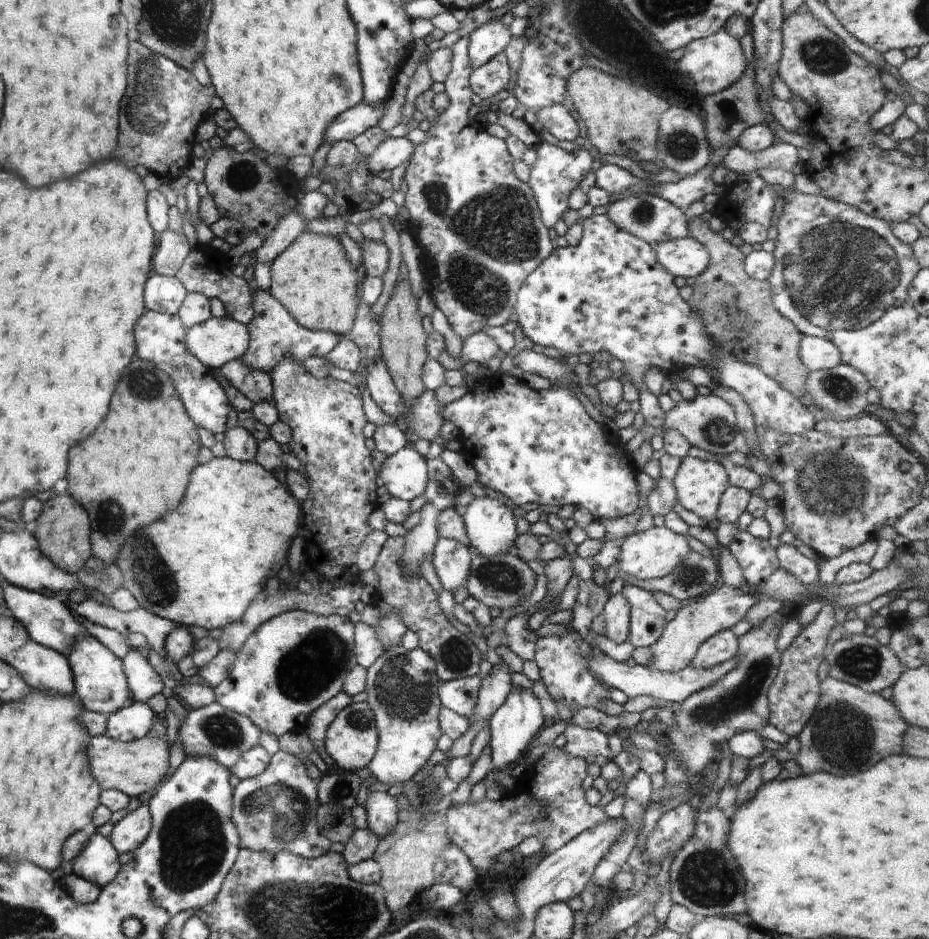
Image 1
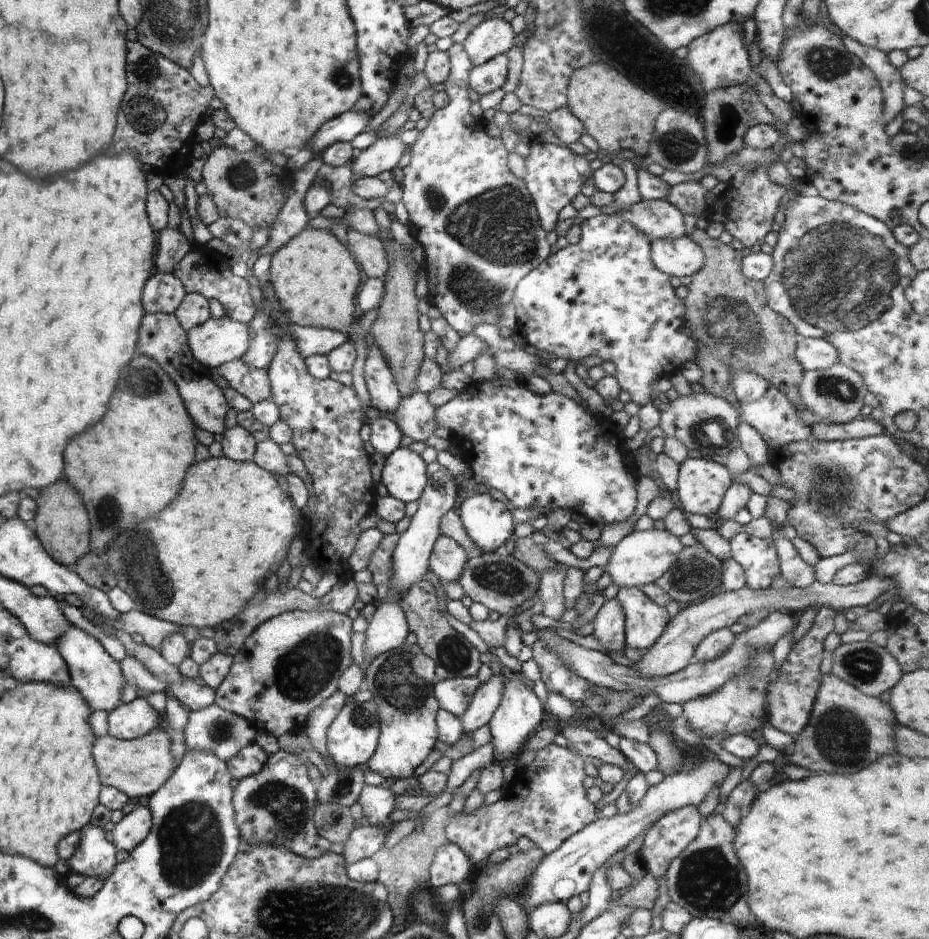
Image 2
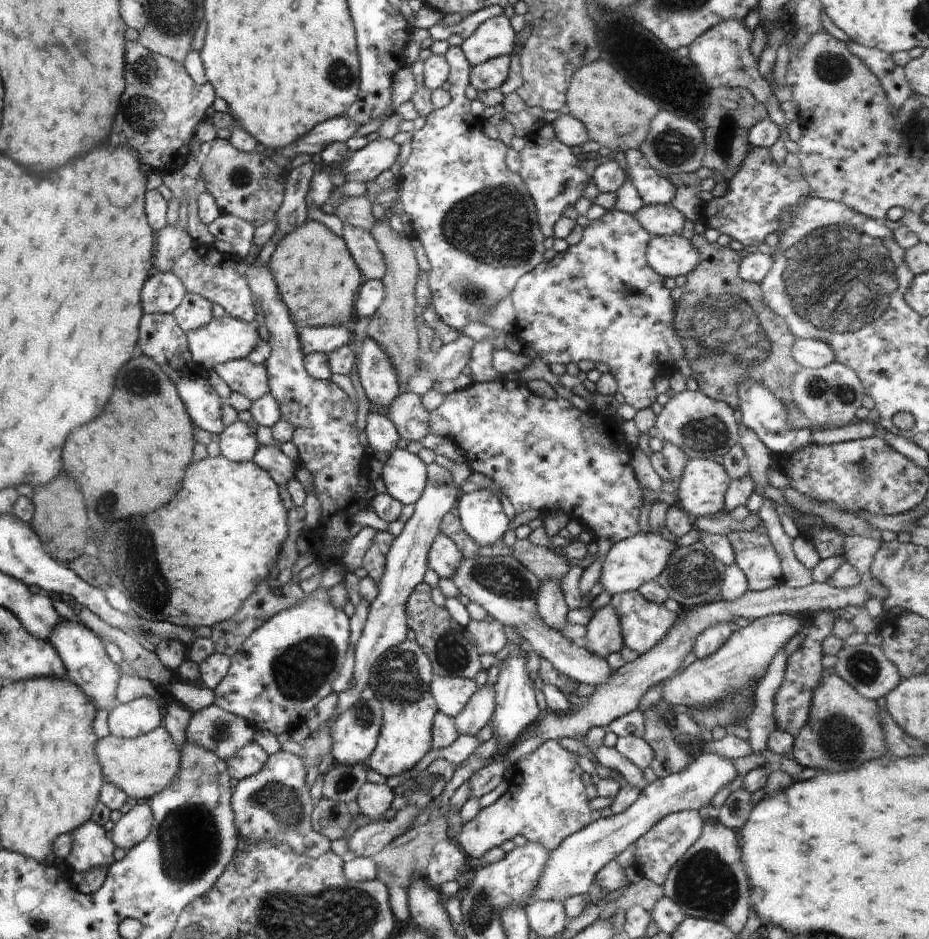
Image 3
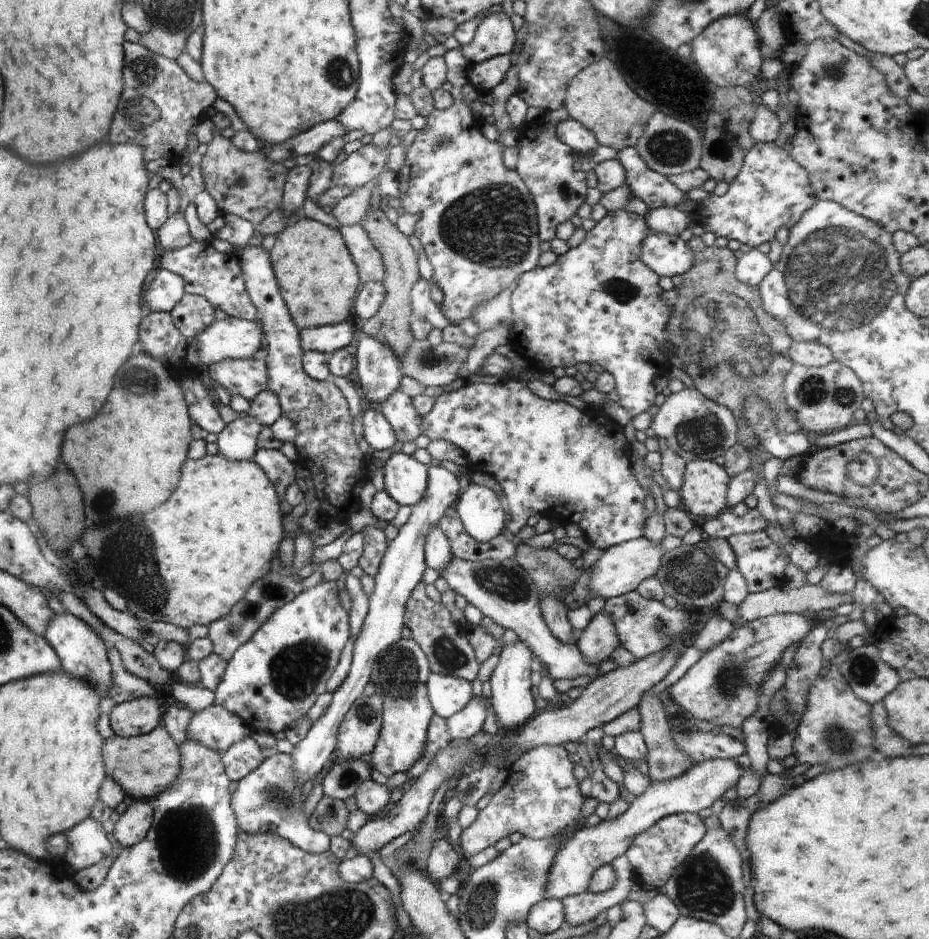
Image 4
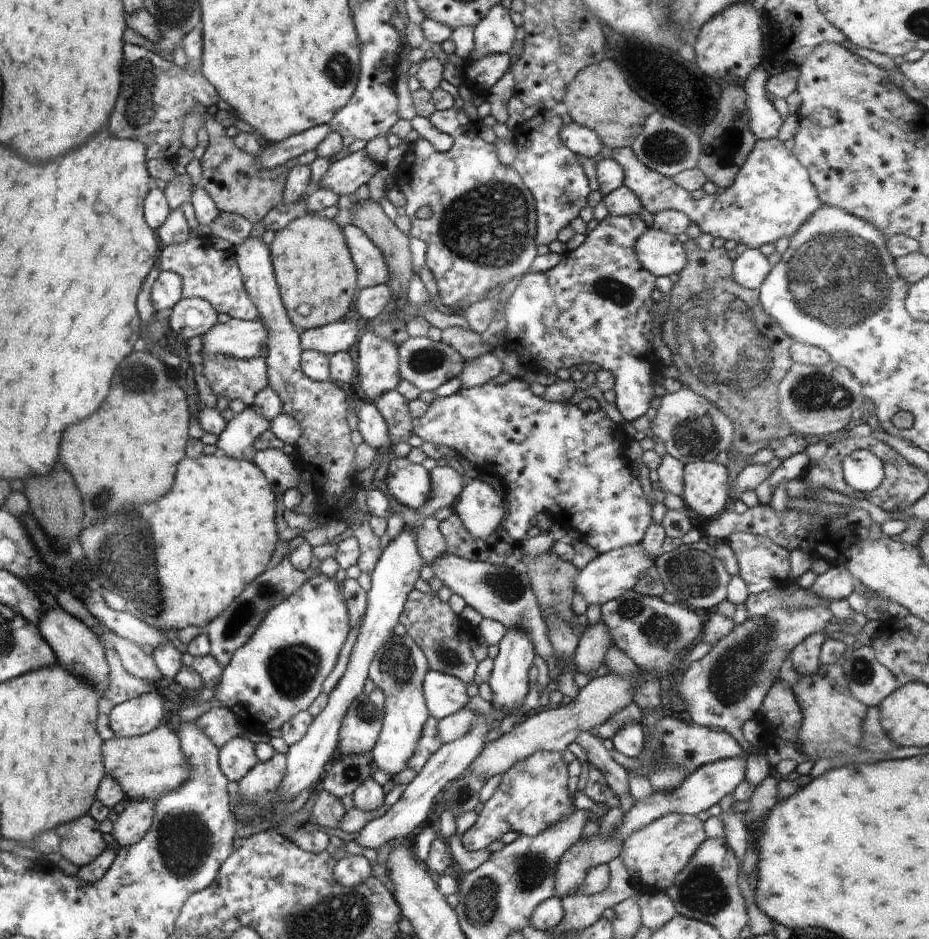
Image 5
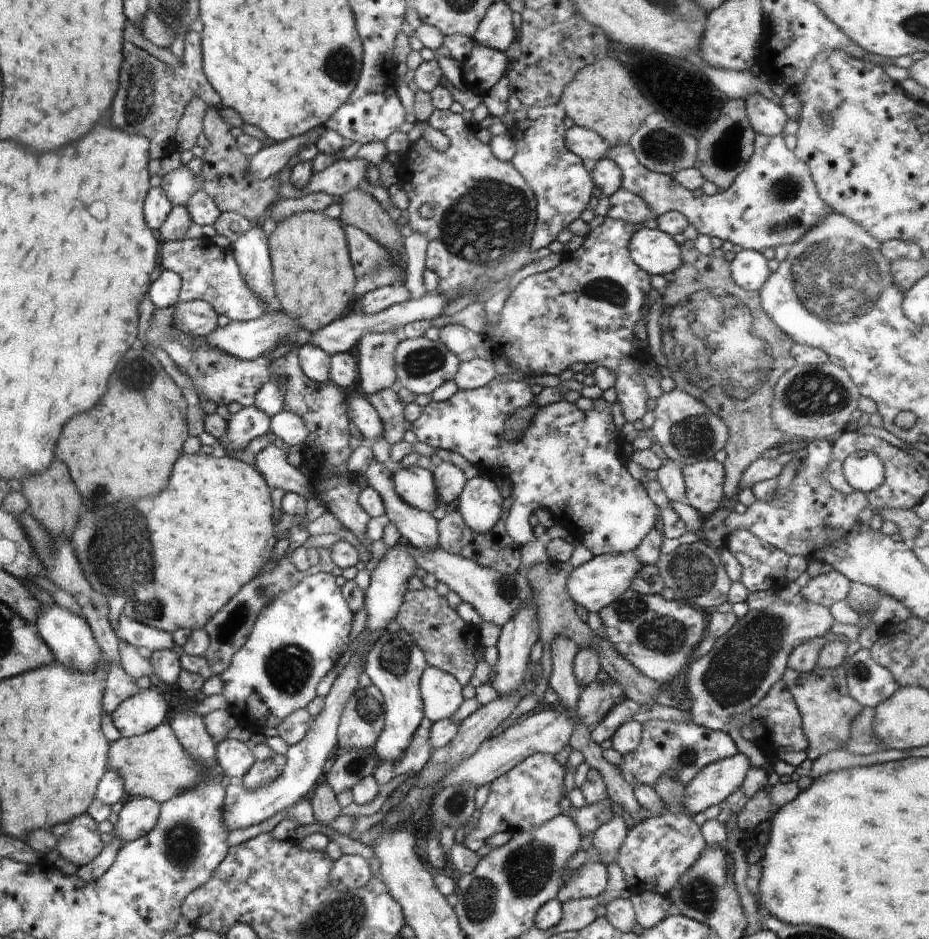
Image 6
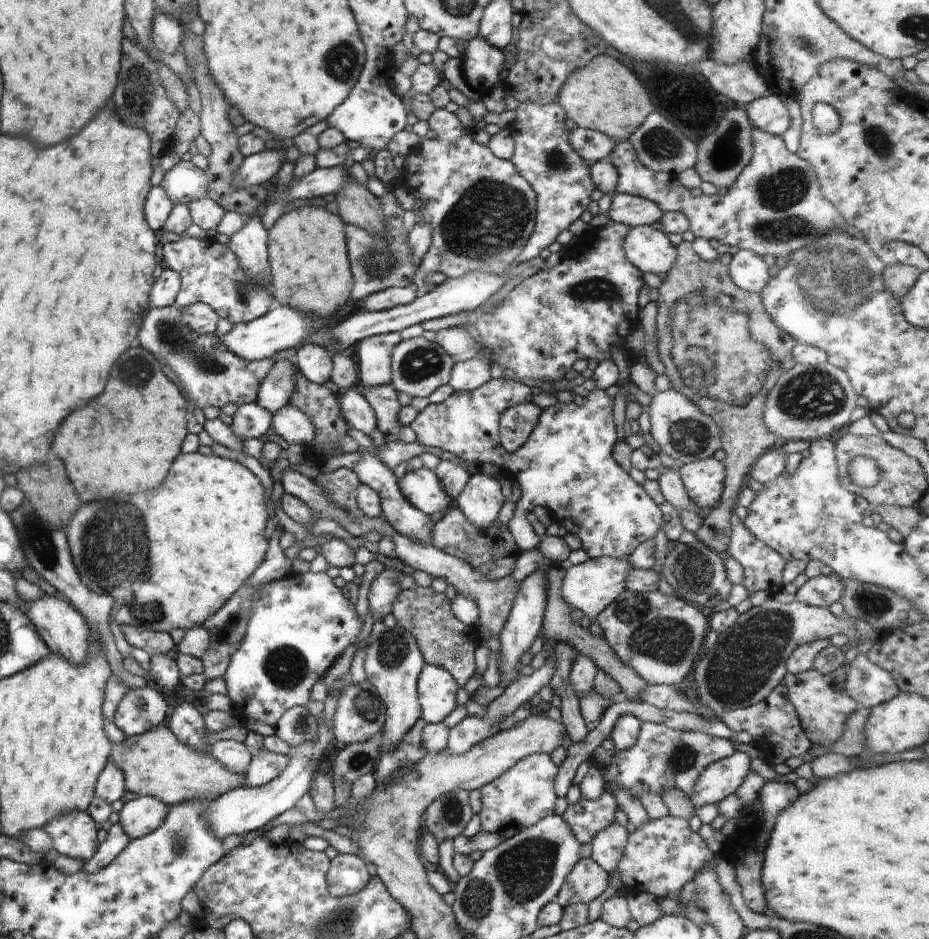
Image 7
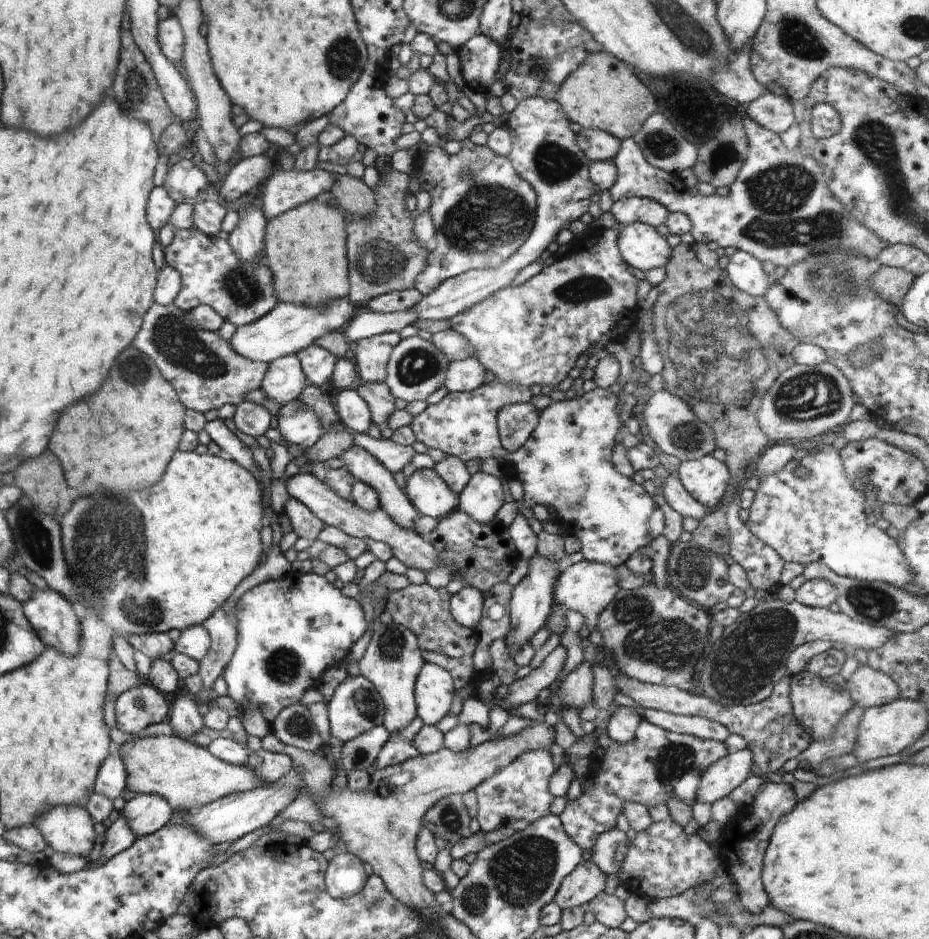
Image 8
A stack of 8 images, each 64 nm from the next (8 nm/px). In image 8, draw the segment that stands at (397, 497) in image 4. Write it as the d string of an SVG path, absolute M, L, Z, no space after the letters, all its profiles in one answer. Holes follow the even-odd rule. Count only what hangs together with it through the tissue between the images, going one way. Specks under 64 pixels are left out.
M420 469L407 481L405 495L418 514L444 519L458 510L456 495L434 469Z

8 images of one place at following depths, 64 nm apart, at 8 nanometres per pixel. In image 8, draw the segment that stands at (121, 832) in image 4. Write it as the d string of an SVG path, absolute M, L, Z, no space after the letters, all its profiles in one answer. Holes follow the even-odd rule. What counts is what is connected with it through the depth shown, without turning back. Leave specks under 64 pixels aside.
M137 794L127 796L121 813L134 836L140 838L153 835L168 824L173 808L162 796Z

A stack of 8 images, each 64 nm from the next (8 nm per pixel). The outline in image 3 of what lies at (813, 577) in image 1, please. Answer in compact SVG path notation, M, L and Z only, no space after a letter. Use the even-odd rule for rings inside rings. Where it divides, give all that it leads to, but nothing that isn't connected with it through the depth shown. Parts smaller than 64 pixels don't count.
M764 497L762 508L758 510L758 514L761 522L764 523L766 530L768 530L767 535L778 553L778 558L781 560L783 583L793 589L804 588L804 586L812 584L812 570L806 568L794 556L794 550L792 550L793 538L788 537L784 529L782 529L774 501Z

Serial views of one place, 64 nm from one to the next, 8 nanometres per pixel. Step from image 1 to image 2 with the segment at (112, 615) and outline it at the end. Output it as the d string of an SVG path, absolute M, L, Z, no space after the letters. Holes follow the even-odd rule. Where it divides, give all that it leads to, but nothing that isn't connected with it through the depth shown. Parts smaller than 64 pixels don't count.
M136 610L121 615L118 621L105 621L105 624L130 635L139 634L144 639L144 644L156 651L161 648L164 638L174 634L180 634L188 644L194 643L200 637L199 630L195 627L159 620Z

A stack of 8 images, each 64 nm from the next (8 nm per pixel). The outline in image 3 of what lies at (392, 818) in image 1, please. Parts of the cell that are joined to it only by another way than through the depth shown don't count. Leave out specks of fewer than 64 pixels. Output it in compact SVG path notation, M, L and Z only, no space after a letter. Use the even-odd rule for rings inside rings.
M366 781L362 784L356 802L360 807L360 814L368 816L370 820L380 820L384 813L390 808L394 800L394 792L384 784L376 784Z

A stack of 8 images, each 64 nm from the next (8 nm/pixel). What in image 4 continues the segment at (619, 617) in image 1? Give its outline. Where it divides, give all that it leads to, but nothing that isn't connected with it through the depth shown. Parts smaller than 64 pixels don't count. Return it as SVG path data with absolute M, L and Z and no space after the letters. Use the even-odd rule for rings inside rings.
M606 612L594 615L577 640L578 650L590 664L600 664L619 647L620 640L612 618Z

